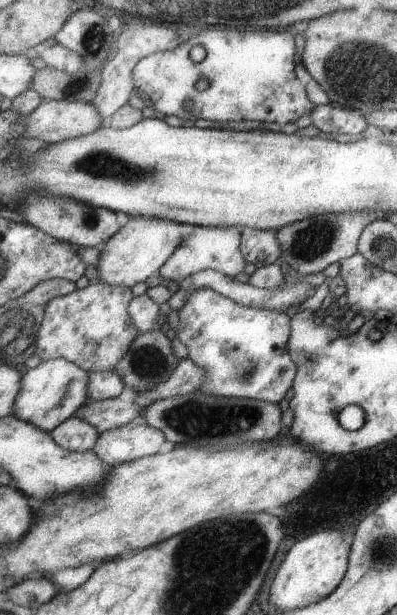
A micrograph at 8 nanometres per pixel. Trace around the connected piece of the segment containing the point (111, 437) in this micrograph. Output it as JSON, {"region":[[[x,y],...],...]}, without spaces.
{"region":[[[139,421],[128,422],[118,428],[100,433],[92,452],[106,466],[132,462],[160,452],[166,441],[160,430]]]}

